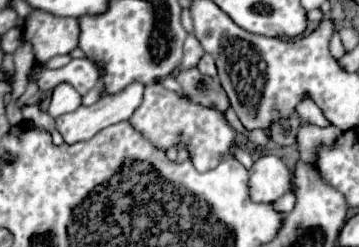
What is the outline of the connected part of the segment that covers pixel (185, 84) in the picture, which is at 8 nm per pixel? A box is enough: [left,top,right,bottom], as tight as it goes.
[176,67,228,111]

